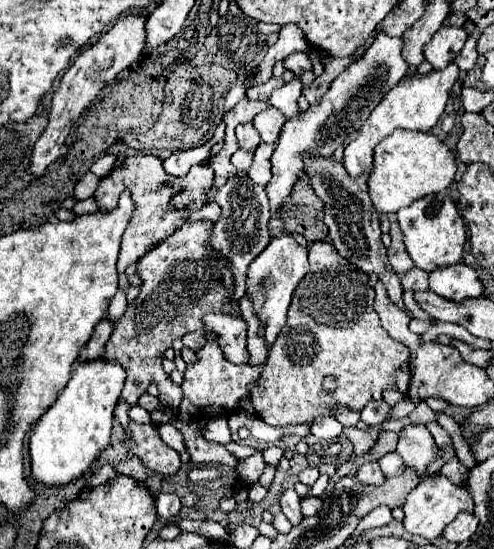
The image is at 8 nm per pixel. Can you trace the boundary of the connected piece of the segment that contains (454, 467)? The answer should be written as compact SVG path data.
M456 458L456 460L450 460L450 462L444 466L444 472L446 472L446 476L450 476L456 484L460 484L460 482L464 480L464 476L468 476L468 470L458 462L458 458Z

